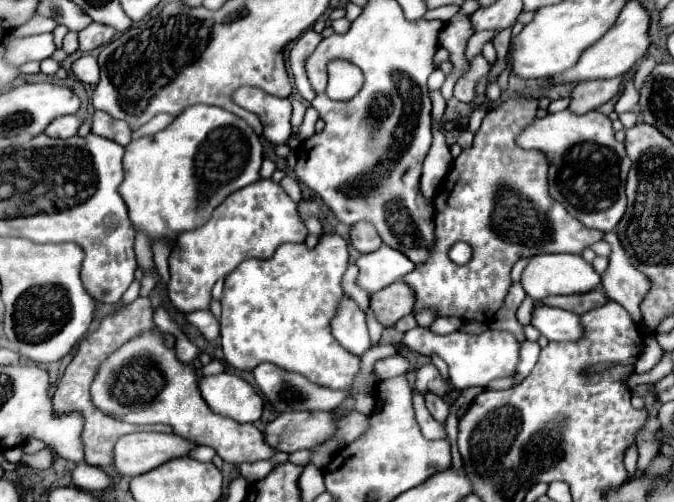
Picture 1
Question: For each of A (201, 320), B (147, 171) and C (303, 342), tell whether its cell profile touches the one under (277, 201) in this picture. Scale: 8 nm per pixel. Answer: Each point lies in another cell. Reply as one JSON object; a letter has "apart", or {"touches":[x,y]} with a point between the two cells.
{"A":{"touches":[196,310]},"B":{"touches":[216,207]},"C":{"touches":[263,259]}}

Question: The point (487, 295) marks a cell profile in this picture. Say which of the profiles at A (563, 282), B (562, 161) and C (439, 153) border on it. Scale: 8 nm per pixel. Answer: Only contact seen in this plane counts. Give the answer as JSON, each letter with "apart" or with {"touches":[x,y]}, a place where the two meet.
{"A":{"touches":[556,253]},"B":{"touches":[547,181]},"C":{"touches":[444,180]}}

